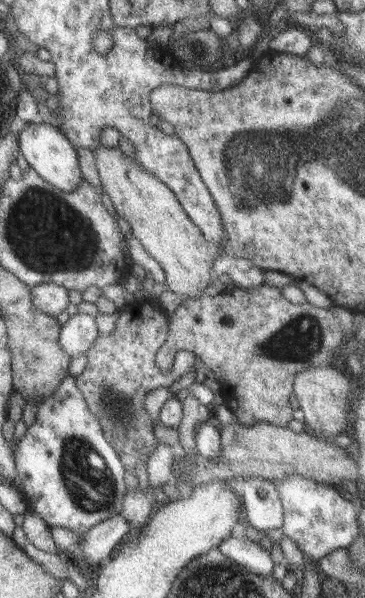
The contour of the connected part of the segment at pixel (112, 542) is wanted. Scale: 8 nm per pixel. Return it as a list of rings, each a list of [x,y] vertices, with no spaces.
[[[122,512],[91,527],[89,532],[82,535],[80,554],[75,561],[82,567],[86,565],[102,565],[113,556],[128,537],[130,531],[129,520]]]

